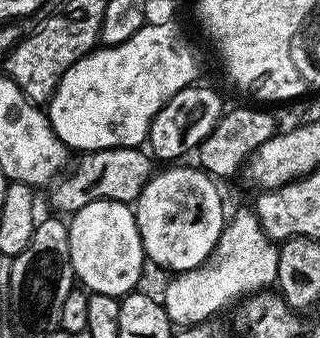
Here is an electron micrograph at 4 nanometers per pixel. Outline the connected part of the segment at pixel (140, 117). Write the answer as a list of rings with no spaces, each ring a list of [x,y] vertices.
[[[146,23],[125,42],[97,47],[86,57],[80,57],[59,79],[47,102],[47,116],[55,135],[73,151],[114,149],[120,145],[141,147],[146,144],[155,115],[159,115],[171,95],[197,80],[197,57],[192,47],[181,38],[180,31],[173,25]]]

